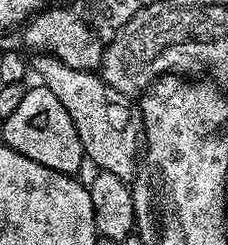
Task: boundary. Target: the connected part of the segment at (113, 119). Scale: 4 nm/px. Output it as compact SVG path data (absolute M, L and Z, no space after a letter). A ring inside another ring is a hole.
M40 55L37 58L34 73L47 89L54 91L58 103L66 107L78 131L78 139L82 139L85 158L91 164L93 161L99 172L118 175L118 179L131 182L142 153L142 122L134 112L133 102L132 105L128 102L131 101L129 94L110 87L99 72L66 67L66 63L56 57Z

